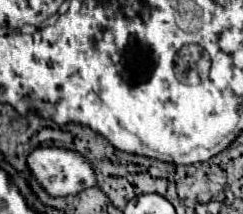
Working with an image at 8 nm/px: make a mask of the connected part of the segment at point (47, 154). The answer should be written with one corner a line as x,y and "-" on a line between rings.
55,146
35,148
27,162
39,184
51,196
79,194
81,190
95,186
93,164
75,150

